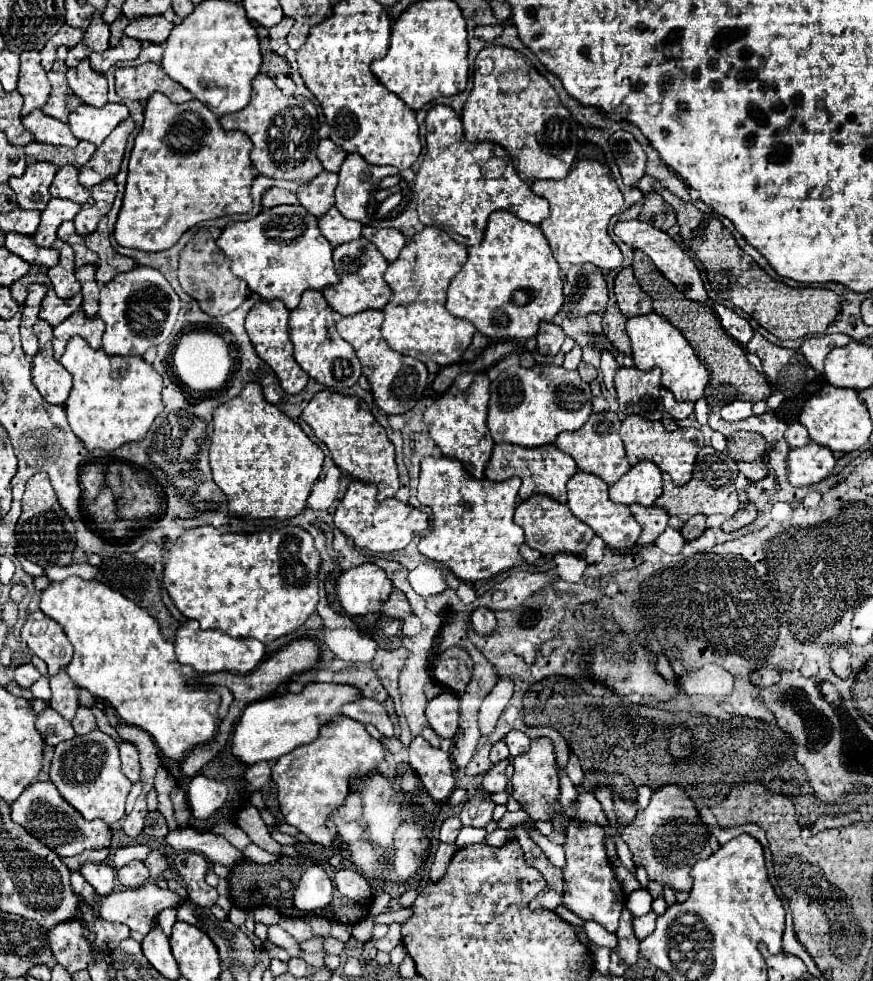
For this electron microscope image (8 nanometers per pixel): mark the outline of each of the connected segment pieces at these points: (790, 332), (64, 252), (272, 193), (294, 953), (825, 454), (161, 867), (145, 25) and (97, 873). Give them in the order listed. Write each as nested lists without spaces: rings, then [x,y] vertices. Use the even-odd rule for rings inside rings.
[[[738,272],[738,276],[730,276],[730,302],[780,340],[824,334],[840,312],[840,298],[832,290],[792,288],[770,278],[766,272]]]
[[[56,240],[54,248],[60,250],[60,262],[48,270],[48,278],[56,296],[72,298],[80,292],[80,282],[74,278],[74,250],[62,240]]]
[[[268,188],[262,194],[262,208],[274,208],[278,204],[298,204],[298,198],[290,190],[284,190],[284,188]]]
[[[278,924],[267,926],[269,940],[287,951],[290,951],[291,957],[300,957],[300,944],[284,931]]]
[[[814,442],[788,452],[788,480],[792,486],[812,486],[824,480],[836,460],[830,450]]]
[[[150,850],[150,854],[146,856],[144,864],[146,864],[146,868],[148,868],[148,872],[150,872],[150,878],[152,878],[152,880],[156,880],[156,878],[166,870],[166,866],[168,866],[166,858],[164,858],[158,850]]]
[[[142,16],[142,18],[132,20],[126,26],[124,34],[130,36],[130,38],[136,38],[136,40],[146,40],[146,42],[160,44],[168,38],[172,26],[174,24],[168,22],[164,16]]]
[[[84,864],[80,874],[98,894],[112,894],[114,890],[114,868],[110,864]]]

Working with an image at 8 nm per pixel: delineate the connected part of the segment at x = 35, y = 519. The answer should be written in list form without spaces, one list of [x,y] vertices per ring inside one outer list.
[[[40,472],[34,474],[22,498],[22,516],[16,524],[16,544],[18,554],[38,566],[68,566],[72,564],[72,552],[76,548],[76,528],[74,520],[68,518],[58,502],[58,496],[50,484],[50,478]]]

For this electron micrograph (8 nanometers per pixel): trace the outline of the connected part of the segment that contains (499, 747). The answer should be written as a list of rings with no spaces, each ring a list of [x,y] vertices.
[[[498,740],[498,742],[490,748],[490,760],[492,760],[492,764],[494,764],[494,762],[500,762],[500,760],[504,760],[504,758],[510,758],[508,746],[506,746],[504,740]]]

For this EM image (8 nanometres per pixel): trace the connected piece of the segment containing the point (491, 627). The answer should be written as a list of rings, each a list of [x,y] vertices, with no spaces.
[[[476,608],[476,610],[472,612],[470,622],[472,622],[474,632],[480,634],[480,636],[490,636],[490,634],[494,634],[496,624],[498,624],[494,612],[488,610],[488,608]]]

